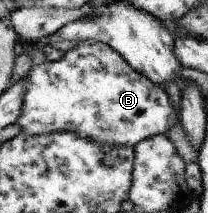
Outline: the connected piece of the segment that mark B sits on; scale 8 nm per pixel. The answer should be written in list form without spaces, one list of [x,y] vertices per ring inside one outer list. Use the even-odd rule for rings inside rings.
[[[77,42],[60,60],[34,65],[26,78],[23,108],[16,120],[21,133],[73,132],[101,146],[134,147],[145,138],[166,134],[180,118],[163,87],[133,70],[103,42]]]

